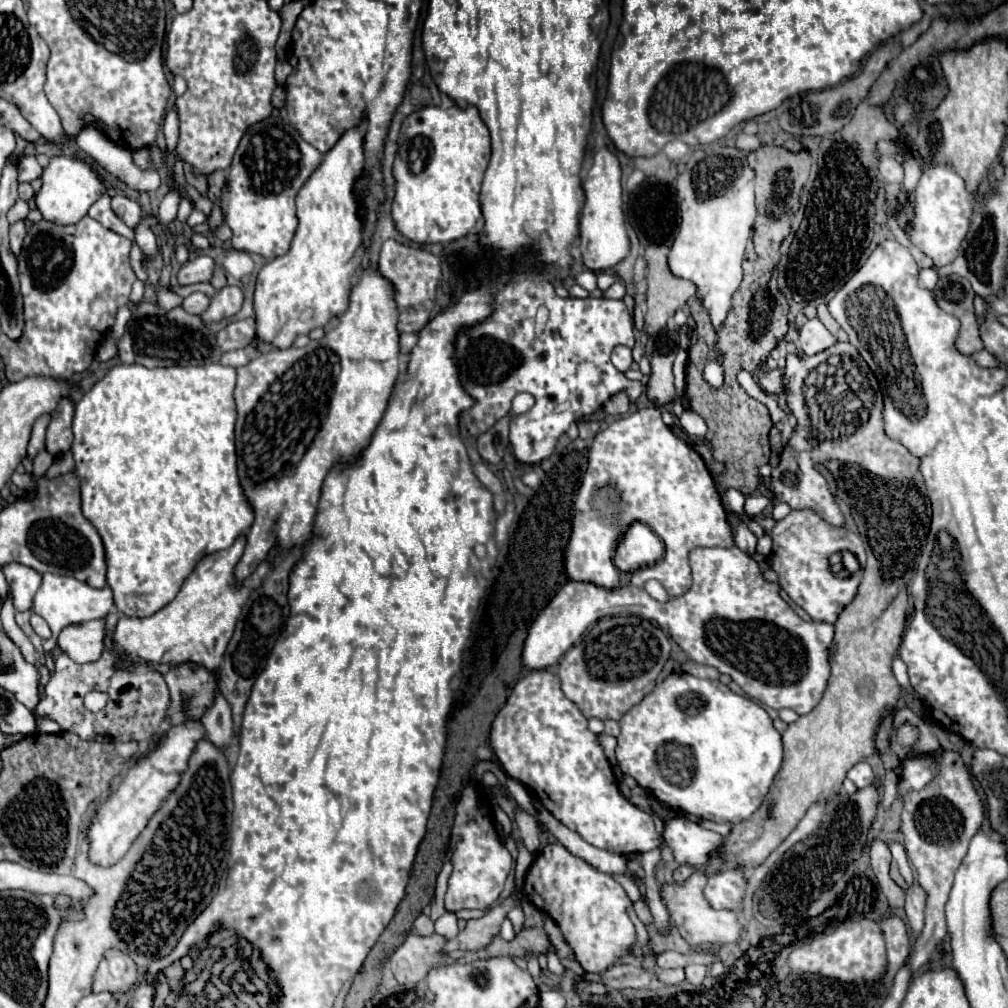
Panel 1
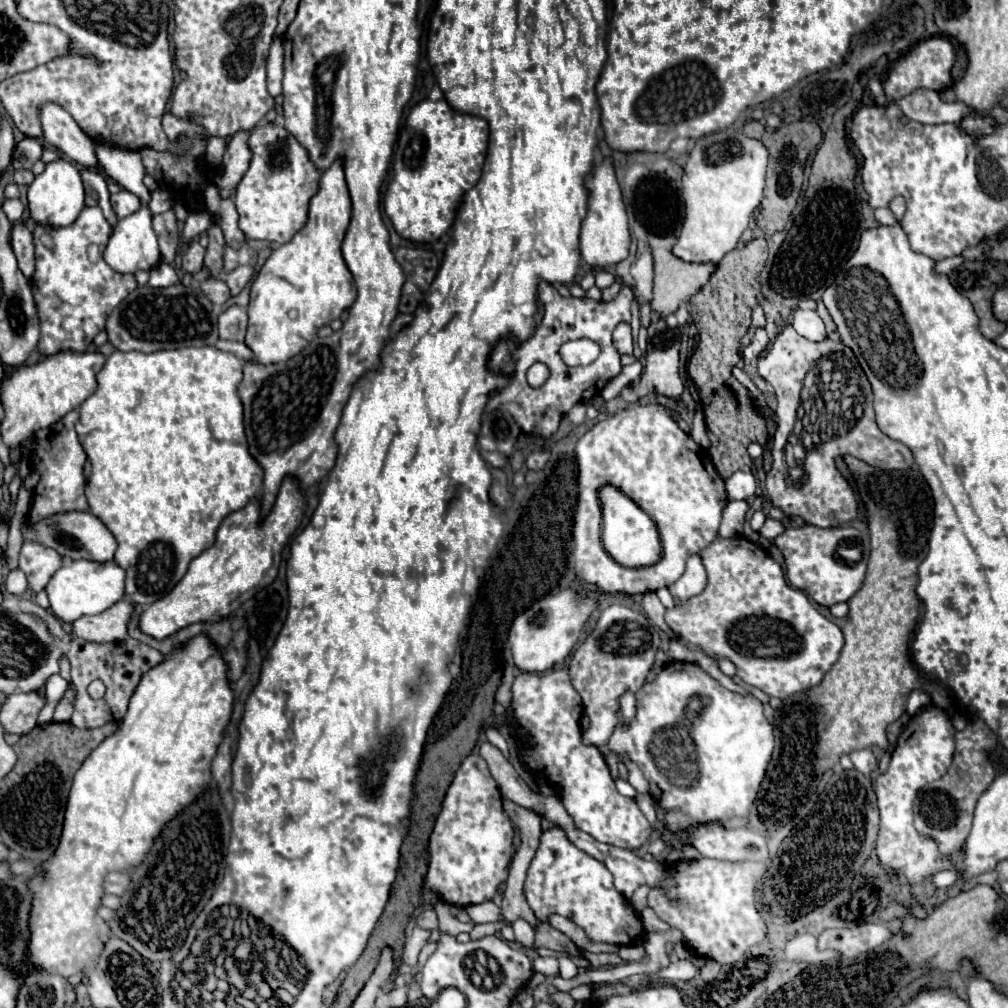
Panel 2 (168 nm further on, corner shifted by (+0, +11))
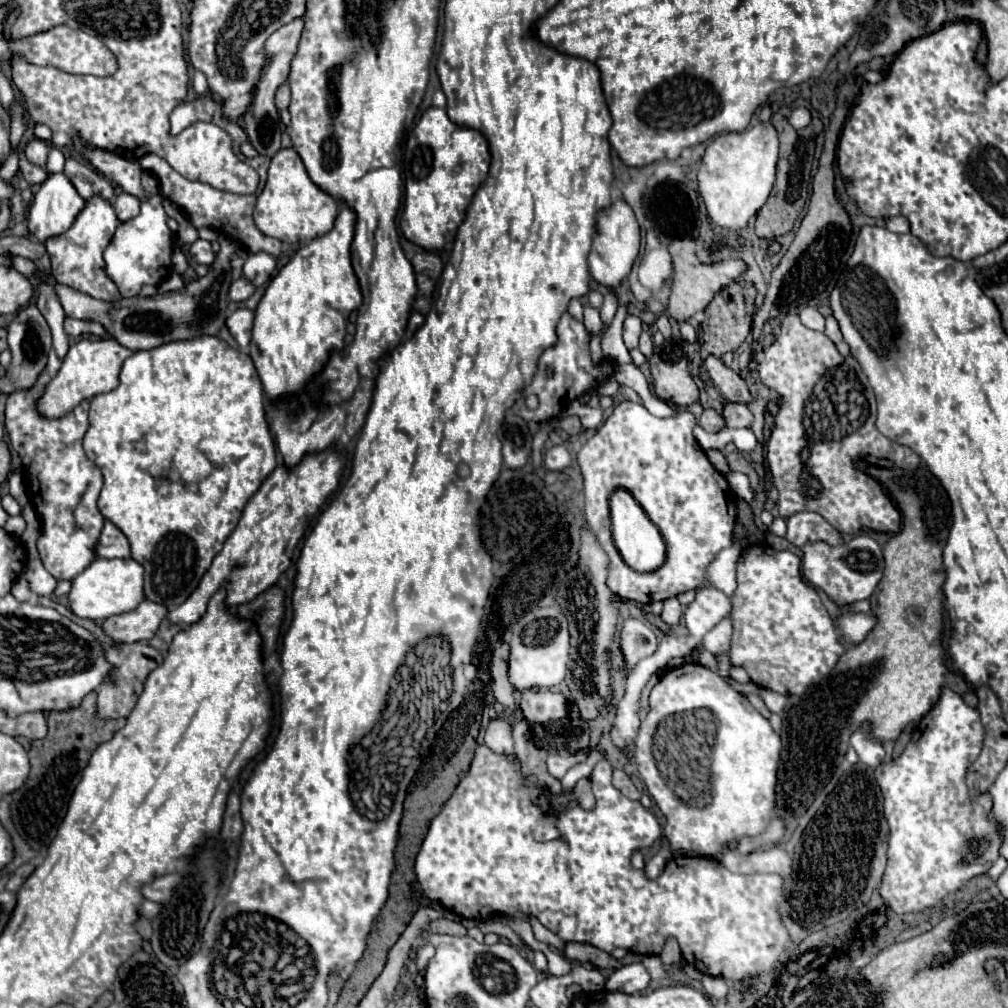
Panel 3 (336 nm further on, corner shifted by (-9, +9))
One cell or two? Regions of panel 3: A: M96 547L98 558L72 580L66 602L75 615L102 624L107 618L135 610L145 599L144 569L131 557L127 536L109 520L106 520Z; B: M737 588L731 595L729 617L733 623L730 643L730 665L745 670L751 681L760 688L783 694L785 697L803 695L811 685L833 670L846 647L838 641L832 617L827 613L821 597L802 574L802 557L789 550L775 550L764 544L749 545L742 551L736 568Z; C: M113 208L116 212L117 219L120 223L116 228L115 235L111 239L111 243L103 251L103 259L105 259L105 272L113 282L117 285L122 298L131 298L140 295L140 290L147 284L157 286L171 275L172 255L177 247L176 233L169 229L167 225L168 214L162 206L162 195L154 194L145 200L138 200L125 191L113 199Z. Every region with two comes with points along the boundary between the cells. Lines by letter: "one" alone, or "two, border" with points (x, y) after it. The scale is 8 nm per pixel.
A: two, border (98, 557), (114, 557), (130, 557)
B: one
C: two, border (140, 201), (138, 212), (133, 217), (120, 222)

